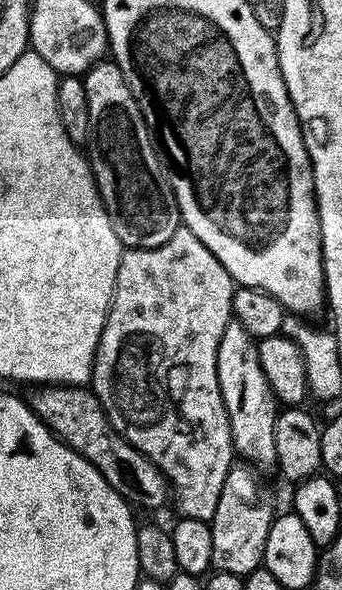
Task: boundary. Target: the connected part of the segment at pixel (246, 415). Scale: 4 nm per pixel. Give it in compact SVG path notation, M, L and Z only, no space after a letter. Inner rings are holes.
M232 322L228 330L224 330L224 338L220 342L218 373L224 406L232 426L235 453L241 459L243 456L246 459L243 461L249 462L255 469L273 469L278 462L276 422L280 415L280 405L274 399L272 386L268 386L268 378L264 378L264 366L260 366L256 340L242 324Z

